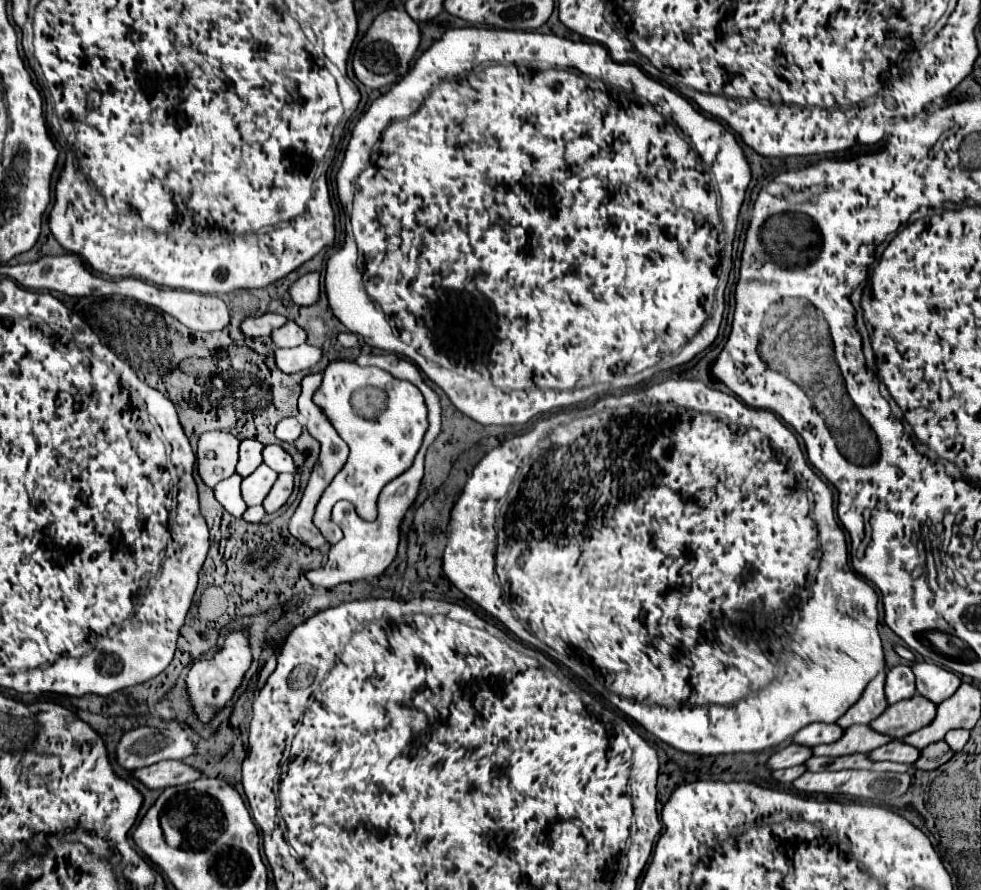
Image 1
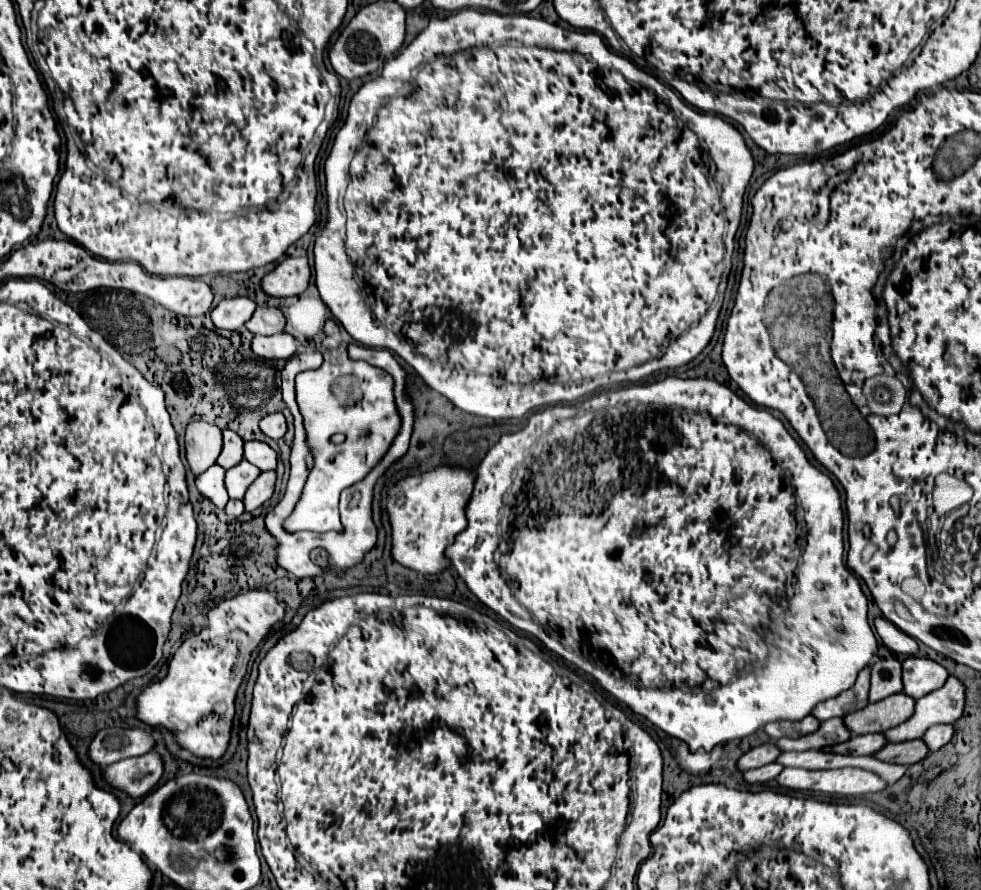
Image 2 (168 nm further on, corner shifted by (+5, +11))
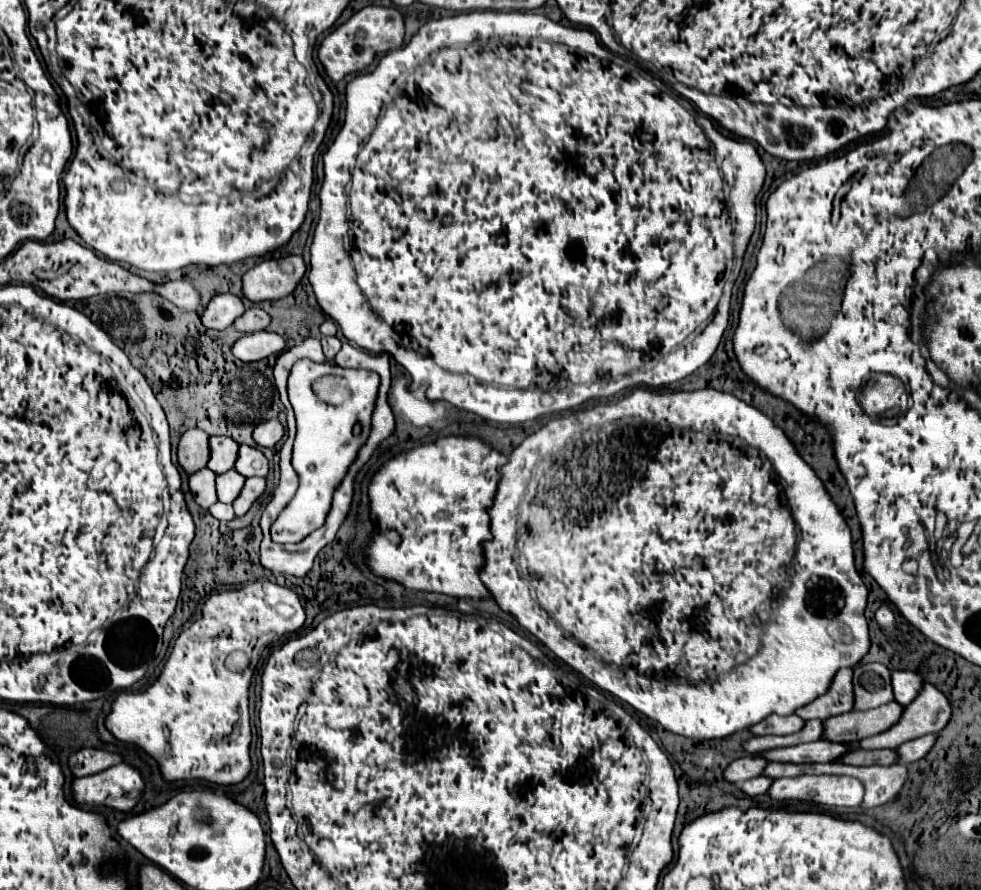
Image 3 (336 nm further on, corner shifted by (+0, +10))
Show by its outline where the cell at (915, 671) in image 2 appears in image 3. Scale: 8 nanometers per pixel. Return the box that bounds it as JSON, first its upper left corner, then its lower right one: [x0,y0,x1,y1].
[893,672,923,706]

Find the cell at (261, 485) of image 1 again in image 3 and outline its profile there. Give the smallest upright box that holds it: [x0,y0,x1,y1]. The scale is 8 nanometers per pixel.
[217,470,245,504]

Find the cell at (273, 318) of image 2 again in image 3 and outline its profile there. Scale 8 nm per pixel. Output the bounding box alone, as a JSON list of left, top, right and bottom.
[233,308,271,334]

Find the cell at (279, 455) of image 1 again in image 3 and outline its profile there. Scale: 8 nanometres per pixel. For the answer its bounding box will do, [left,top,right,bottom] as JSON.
[235,446,269,478]

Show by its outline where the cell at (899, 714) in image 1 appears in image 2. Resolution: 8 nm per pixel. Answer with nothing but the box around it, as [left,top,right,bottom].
[844,693,916,735]

